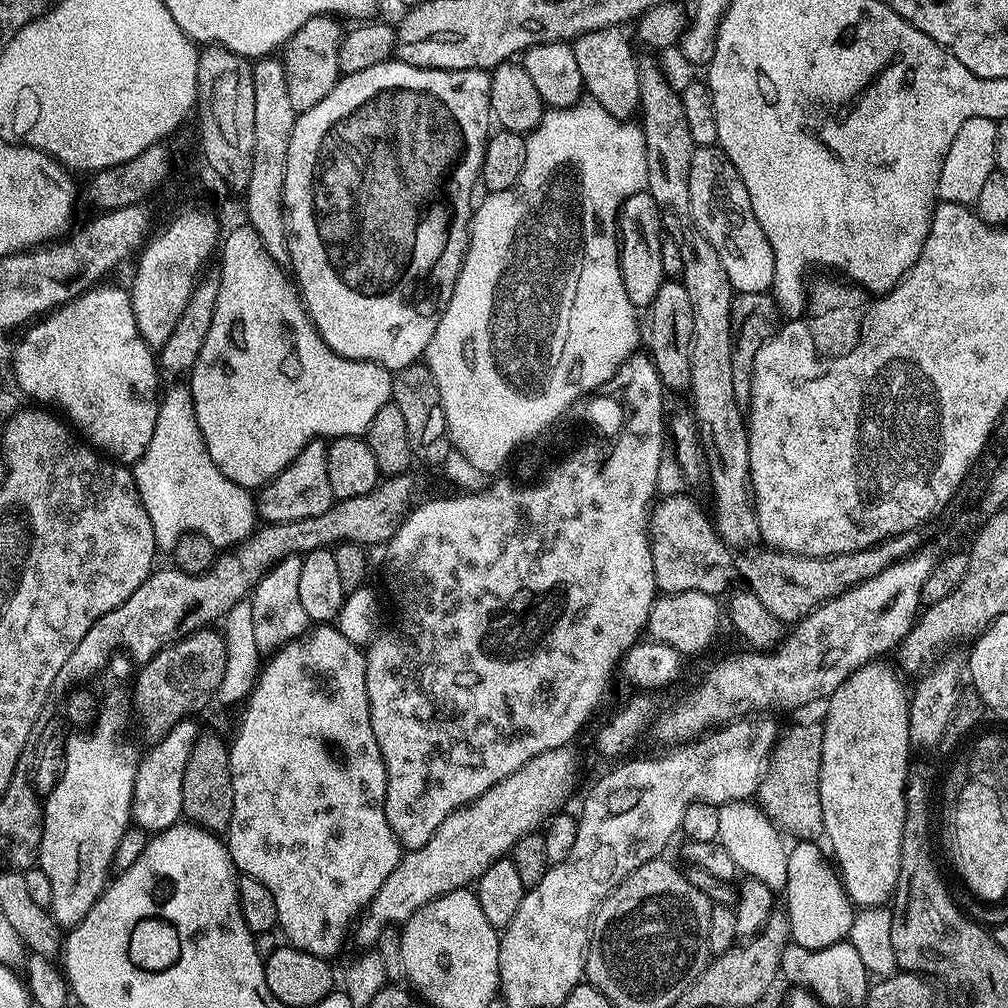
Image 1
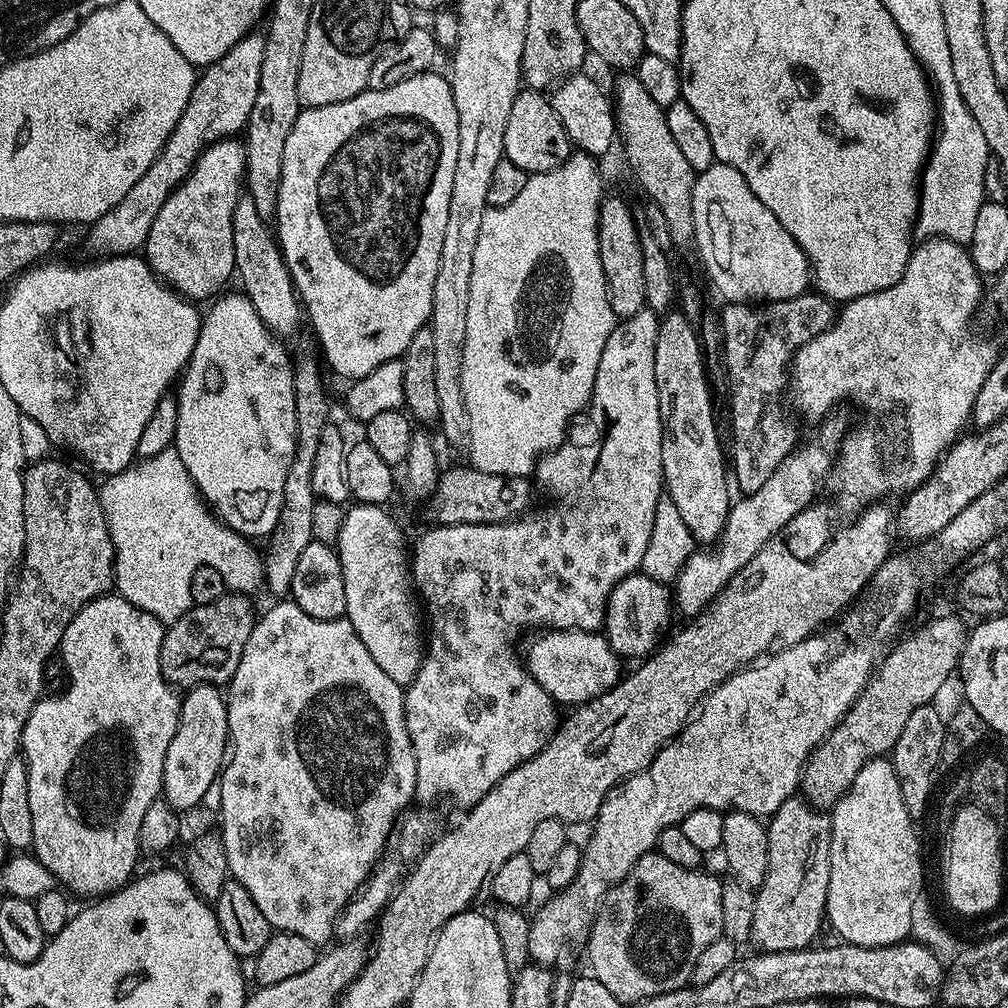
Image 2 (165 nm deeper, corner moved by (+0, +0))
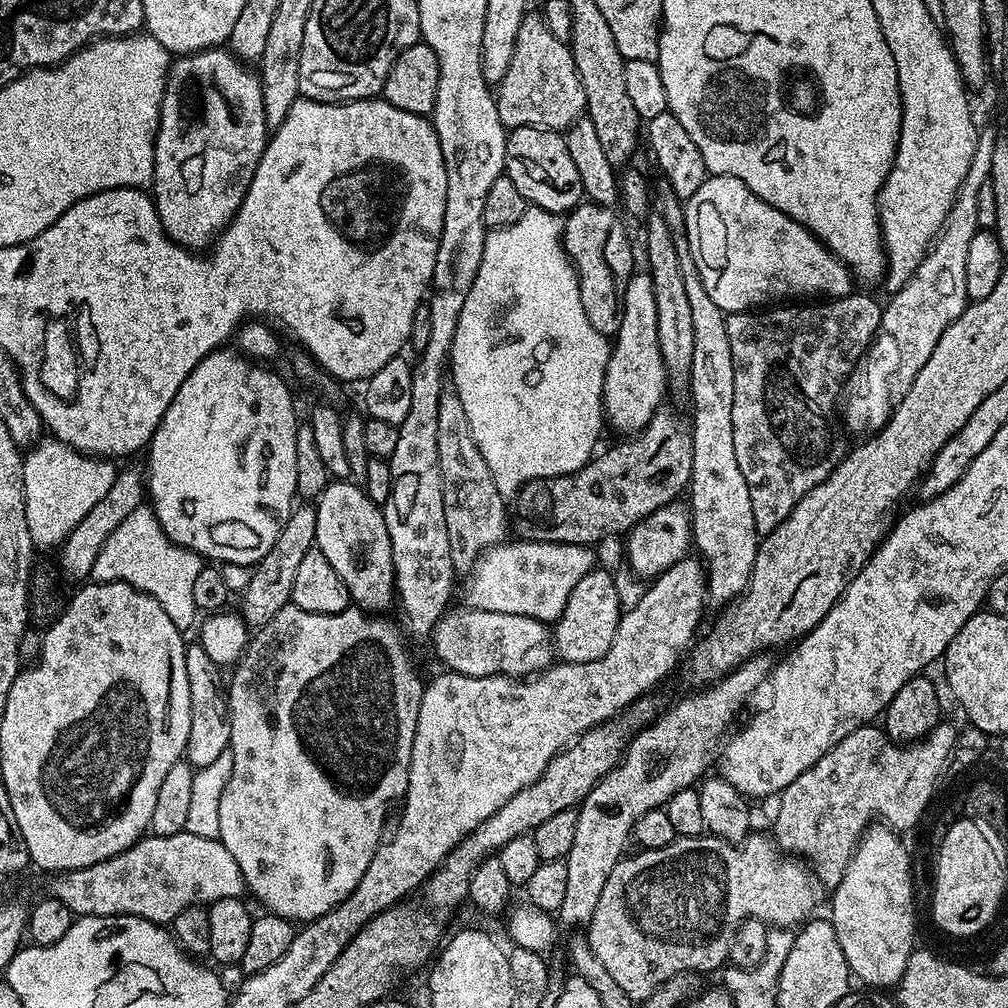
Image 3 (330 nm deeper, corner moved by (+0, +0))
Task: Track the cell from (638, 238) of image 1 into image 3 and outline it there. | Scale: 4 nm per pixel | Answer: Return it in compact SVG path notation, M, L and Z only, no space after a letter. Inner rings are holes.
M582 202L563 217L564 252L576 267L582 310L586 310L590 326L609 338L615 337L622 322L626 286L634 275L632 244L624 229L625 221L619 215L616 217L612 211L611 207L602 204Z

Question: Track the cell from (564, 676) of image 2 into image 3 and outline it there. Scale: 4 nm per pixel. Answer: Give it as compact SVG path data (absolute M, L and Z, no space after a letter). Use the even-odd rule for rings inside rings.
M459 607L445 611L430 629L432 648L447 671L463 676L527 678L541 673L551 665L554 642L549 627L543 621L533 616Z

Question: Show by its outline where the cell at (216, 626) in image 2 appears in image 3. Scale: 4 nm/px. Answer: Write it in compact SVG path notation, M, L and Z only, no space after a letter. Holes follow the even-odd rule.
M304 502L293 507L287 522L282 526L274 546L254 566L252 577L240 596L239 615L243 616L244 623L249 629L255 630L270 623L274 614L282 610L292 599L294 590L294 573L298 571L298 562L316 543L316 510L311 503ZM301 507L301 508L300 508Z

